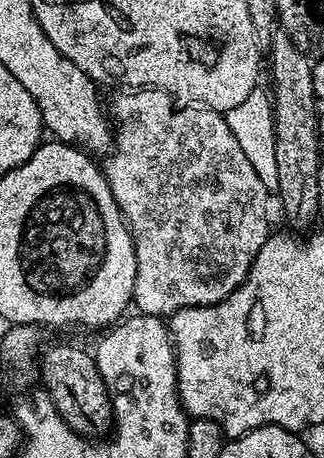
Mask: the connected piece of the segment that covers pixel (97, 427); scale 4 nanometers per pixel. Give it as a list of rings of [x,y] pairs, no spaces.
[[[49,345],[43,350],[39,360],[40,381],[56,407],[56,411],[66,421],[68,427],[85,438],[97,438],[111,432],[114,420],[109,391],[105,387],[97,369],[95,354],[85,353],[78,345]]]

